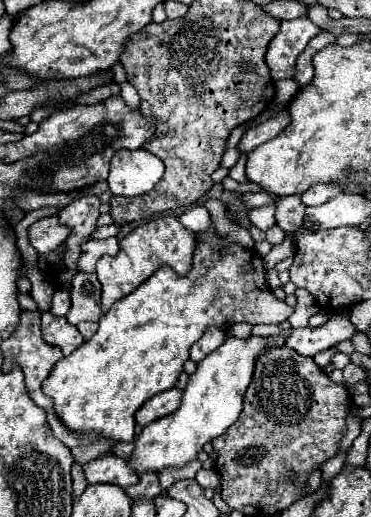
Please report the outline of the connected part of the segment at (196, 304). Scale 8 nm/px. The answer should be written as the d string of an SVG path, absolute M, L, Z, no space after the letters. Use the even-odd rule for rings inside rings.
M211 223L209 229L195 233L195 243L197 243L197 247L195 247L195 253L193 253L193 265L191 265L191 271L189 271L187 275L177 275L171 267L161 265L159 271L155 271L155 273L153 273L143 285L139 285L131 295L127 295L127 297L123 297L121 301L117 301L117 303L103 315L103 319L99 321L97 333L95 333L89 341L85 341L81 347L77 347L71 355L63 357L63 359L53 367L49 379L43 381L43 393L53 399L55 411L57 411L59 419L61 419L69 429L73 429L73 431L77 431L77 433L91 433L91 435L95 435L95 437L97 437L97 435L103 435L103 437L117 439L117 441L133 441L133 437L135 437L135 413L137 413L139 405L143 405L149 397L153 397L153 395L157 395L157 393L161 393L161 391L167 391L167 389L171 389L171 387L175 385L177 377L179 377L181 371L183 371L183 363L189 359L189 347L203 335L203 331L205 331L207 327L229 329L229 327L235 325L235 323L249 323L249 325L259 325L259 323L263 323L263 325L269 325L269 323L283 323L283 321L287 321L287 317L293 313L293 309L291 309L289 305L285 305L283 301L275 299L273 293L271 293L271 289L265 285L265 283L267 283L267 281L265 281L265 263L263 263L261 257L255 257L255 253L253 253L251 249L245 249L245 247L241 247L239 243L231 243L231 241L227 241L225 237L221 237L221 235L215 231L213 223Z

